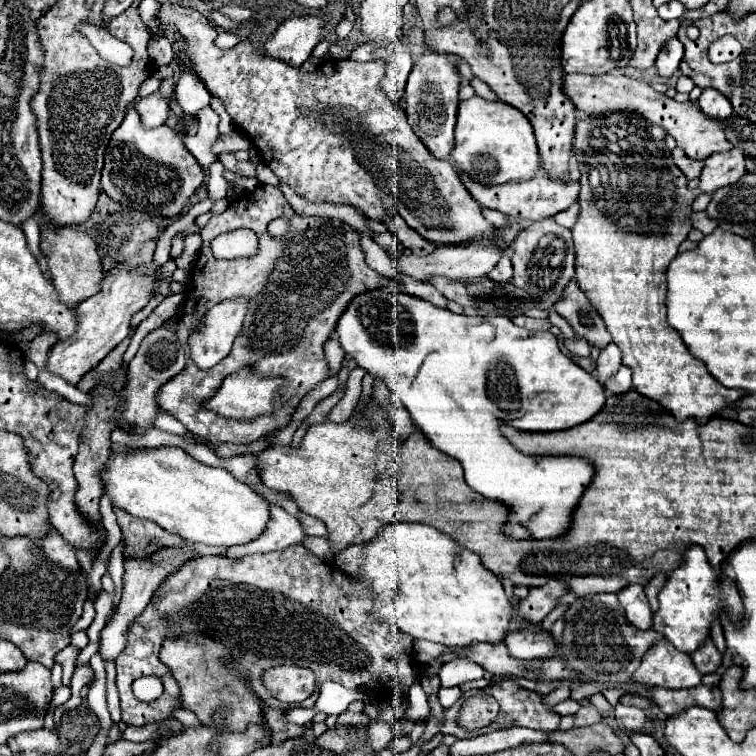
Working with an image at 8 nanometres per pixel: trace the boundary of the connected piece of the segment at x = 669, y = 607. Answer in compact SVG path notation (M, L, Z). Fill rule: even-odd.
M691 545L685 549L679 567L667 575L667 581L659 593L659 609L653 613L651 629L661 633L679 651L691 653L705 641L711 621L721 613L723 607L733 611L733 615L741 611L741 597L737 595L733 581L717 575L717 571L709 565L703 547Z

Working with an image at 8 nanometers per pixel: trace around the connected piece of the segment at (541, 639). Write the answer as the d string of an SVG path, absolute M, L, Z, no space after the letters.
M533 627L509 633L505 643L515 659L547 659L557 653L553 637L547 631Z

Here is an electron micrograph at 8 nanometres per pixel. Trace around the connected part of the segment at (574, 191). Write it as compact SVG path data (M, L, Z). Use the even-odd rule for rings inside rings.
M539 173L537 177L533 177L525 183L505 183L505 185L497 185L497 187L481 187L479 183L473 183L471 179L465 179L465 175L461 175L461 181L469 189L469 193L479 201L479 205L497 209L519 221L521 219L539 221L539 219L545 219L559 211L565 211L567 207L571 207L573 203L579 201L579 189L581 189L579 181L553 181L545 173Z

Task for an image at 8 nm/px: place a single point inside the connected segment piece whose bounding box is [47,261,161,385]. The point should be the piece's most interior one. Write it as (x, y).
(104, 319)

